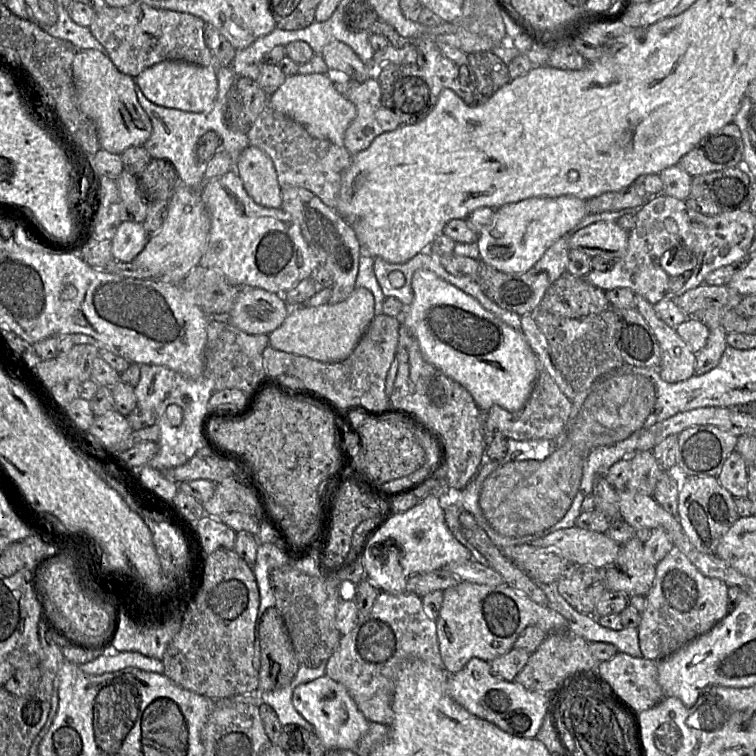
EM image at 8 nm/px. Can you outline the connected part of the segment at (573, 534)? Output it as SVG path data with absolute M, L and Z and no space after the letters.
M576 526L554 531L528 543L558 552L576 565L596 568L606 568L612 564L620 549L620 545L605 533Z

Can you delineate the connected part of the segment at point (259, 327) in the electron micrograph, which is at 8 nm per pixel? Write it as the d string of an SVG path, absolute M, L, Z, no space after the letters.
M240 288L232 309L230 324L248 334L266 334L278 328L290 312L290 306L282 294L268 292L261 288Z

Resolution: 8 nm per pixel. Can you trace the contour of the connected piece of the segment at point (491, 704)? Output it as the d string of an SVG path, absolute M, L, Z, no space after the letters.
M479 658L470 659L459 672L449 676L448 693L451 698L470 714L490 722L502 731L521 738L535 738L543 721L549 715L547 693L529 691L515 682L508 682L495 676L490 663Z

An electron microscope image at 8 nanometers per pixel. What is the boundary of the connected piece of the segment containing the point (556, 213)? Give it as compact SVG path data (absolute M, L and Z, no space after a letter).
M565 195L557 198L532 197L497 209L476 241L480 263L504 273L524 273L534 267L546 250L569 233L588 215L587 201Z

